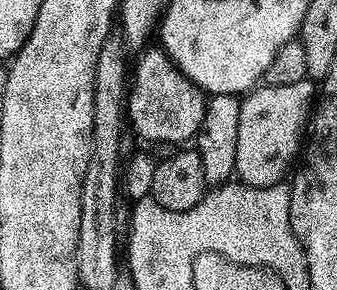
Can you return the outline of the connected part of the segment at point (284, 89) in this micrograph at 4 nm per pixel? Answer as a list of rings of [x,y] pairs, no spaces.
[[[306,79],[295,82],[293,86],[259,86],[242,97],[237,122],[235,163],[235,176],[242,183],[250,188],[268,188],[284,179],[287,167],[291,163],[294,165],[300,155],[305,129],[313,115],[313,101],[316,96],[316,85],[310,79]]]

